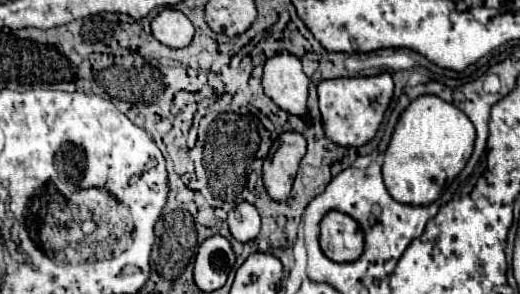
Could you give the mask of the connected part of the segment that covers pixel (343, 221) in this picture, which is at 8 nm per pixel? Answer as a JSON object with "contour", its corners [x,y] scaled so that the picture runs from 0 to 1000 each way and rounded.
{"contour":[[[637,714],[617,748],[617,850],[640,891],[679,891],[698,864],[698,782],[660,721]]]}

